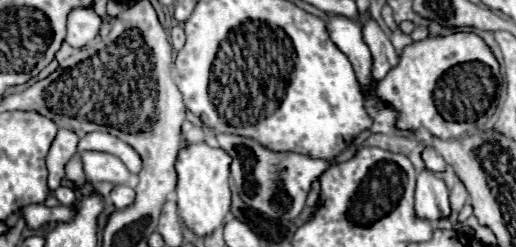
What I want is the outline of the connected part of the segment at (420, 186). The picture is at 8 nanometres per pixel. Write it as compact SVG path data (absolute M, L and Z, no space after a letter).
M430 170L418 172L416 214L420 218L428 218L432 222L446 218L450 214L448 196L450 196L450 190L442 178L434 176Z

